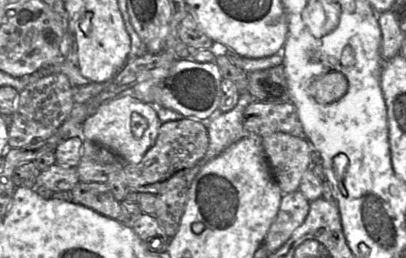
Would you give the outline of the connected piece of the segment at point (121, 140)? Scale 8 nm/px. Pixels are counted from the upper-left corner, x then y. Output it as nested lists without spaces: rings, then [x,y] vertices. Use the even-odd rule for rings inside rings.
[[[130,96],[105,102],[82,123],[83,137],[106,147],[125,164],[136,164],[156,141],[162,123],[156,107]]]

